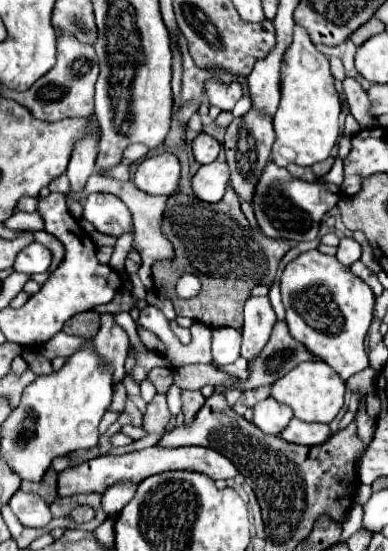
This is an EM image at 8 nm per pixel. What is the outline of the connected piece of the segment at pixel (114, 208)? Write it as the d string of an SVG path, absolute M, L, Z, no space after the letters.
M89 194L83 202L83 218L103 234L119 236L131 230L131 212L113 194Z

